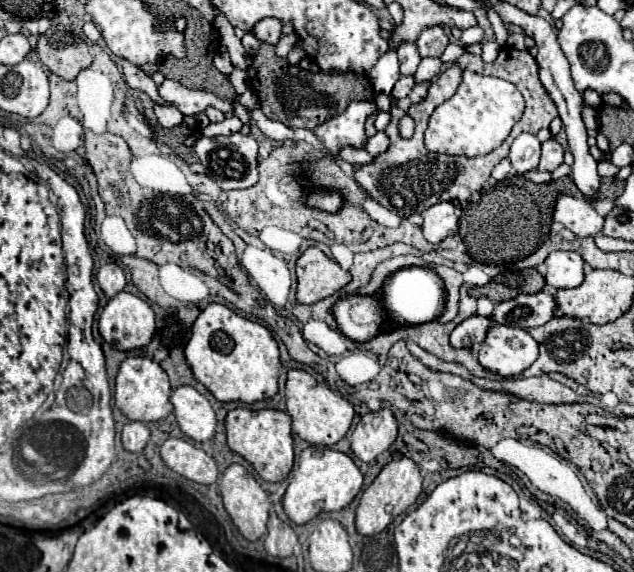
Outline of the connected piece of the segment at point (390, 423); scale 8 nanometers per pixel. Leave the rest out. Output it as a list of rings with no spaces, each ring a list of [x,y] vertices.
[[[390,409],[368,413],[356,425],[350,437],[350,449],[360,461],[372,461],[384,453],[398,435],[398,423]]]

